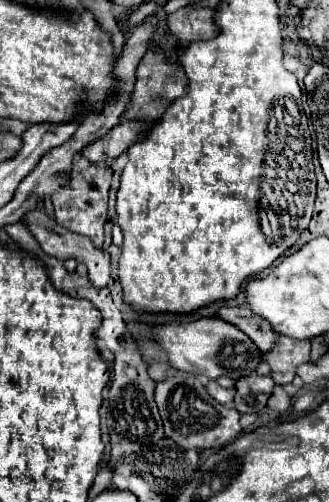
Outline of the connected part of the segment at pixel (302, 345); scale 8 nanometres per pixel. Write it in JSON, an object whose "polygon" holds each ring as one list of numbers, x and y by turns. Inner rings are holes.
{"polygon":[[278,336,276,348,264,356,264,362,272,366,272,380,280,386,290,384,296,376,296,368,310,360,310,340,294,340]]}

